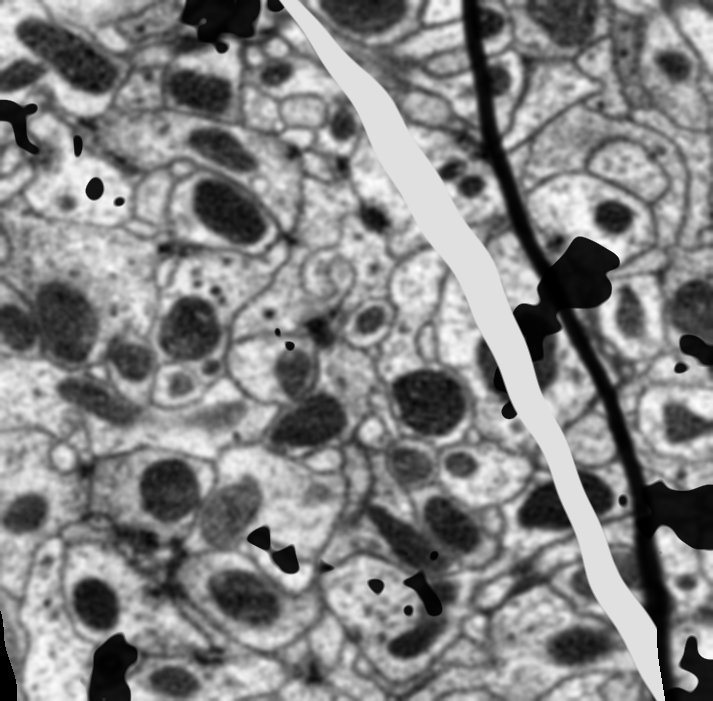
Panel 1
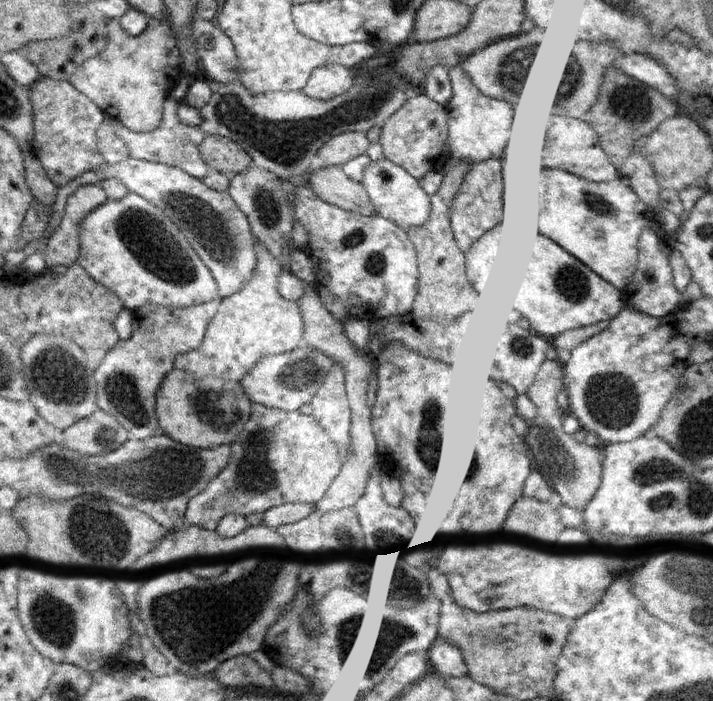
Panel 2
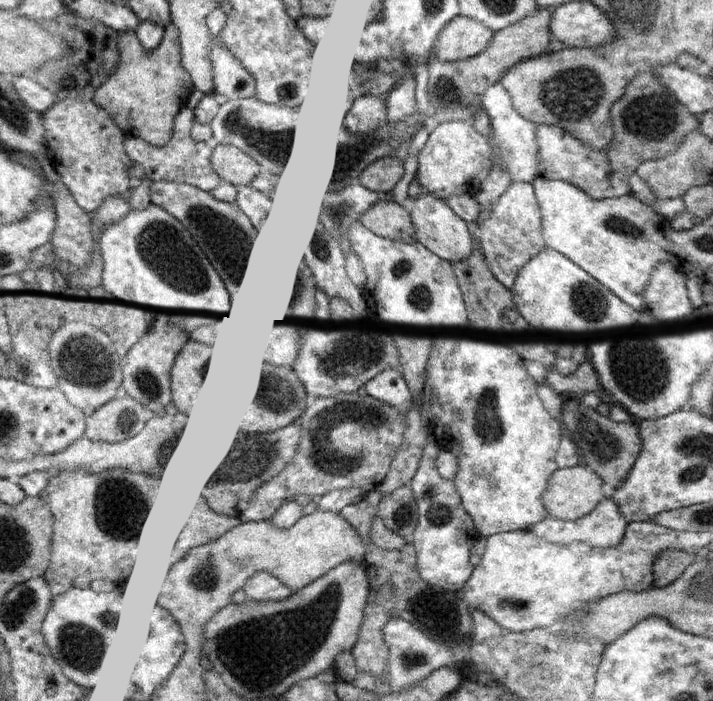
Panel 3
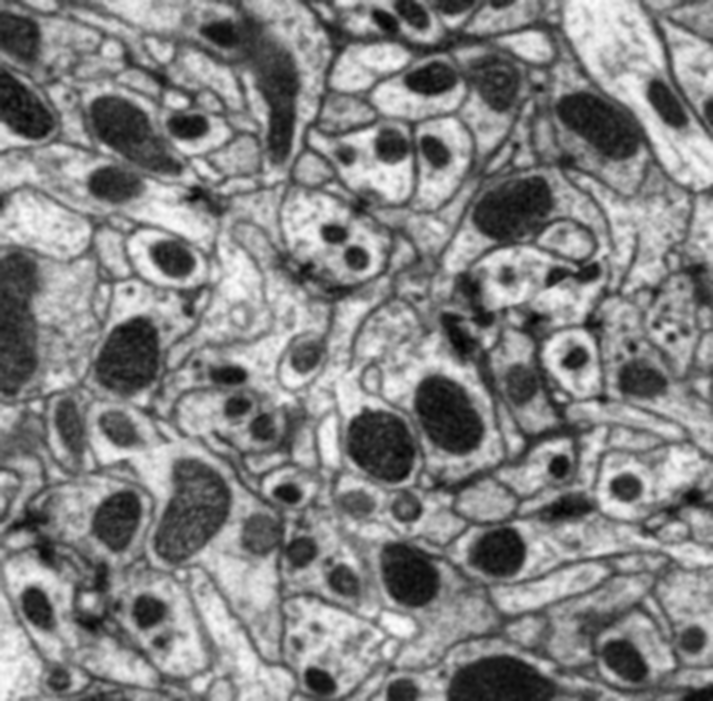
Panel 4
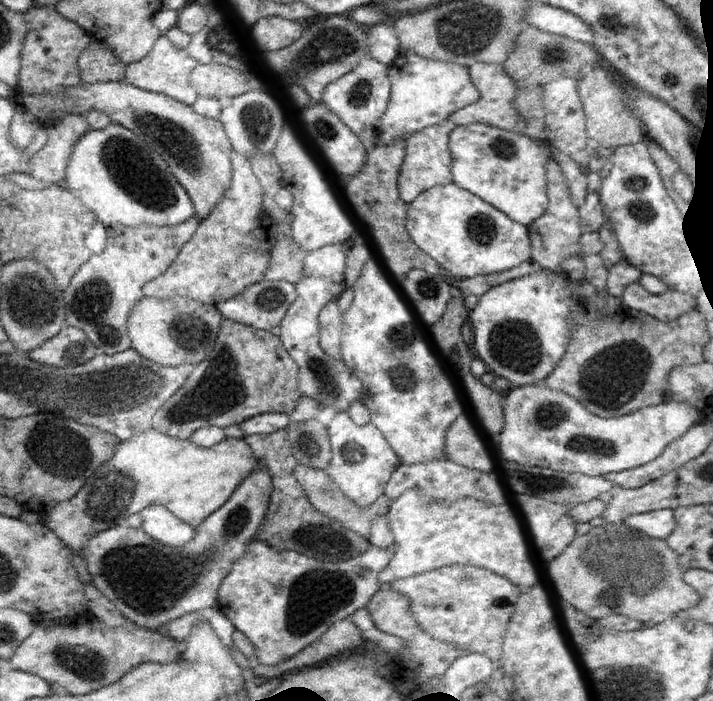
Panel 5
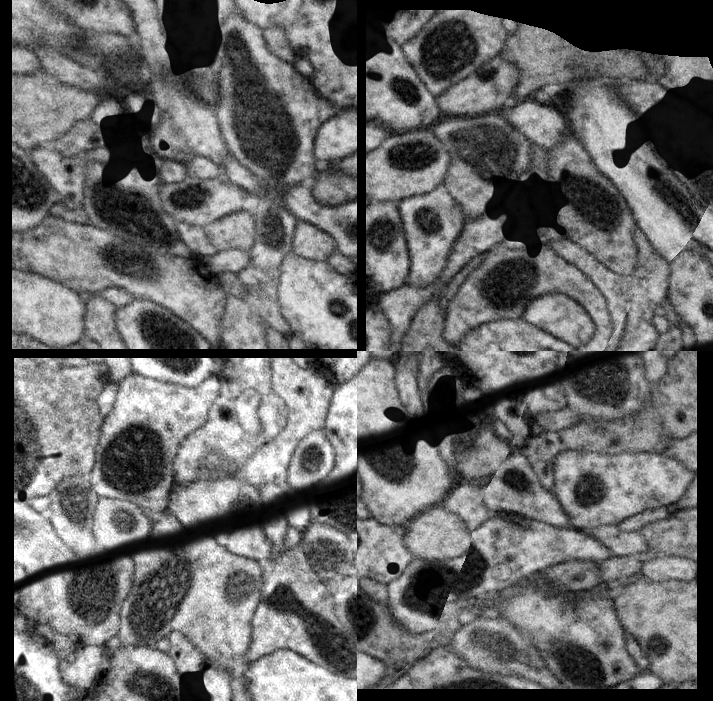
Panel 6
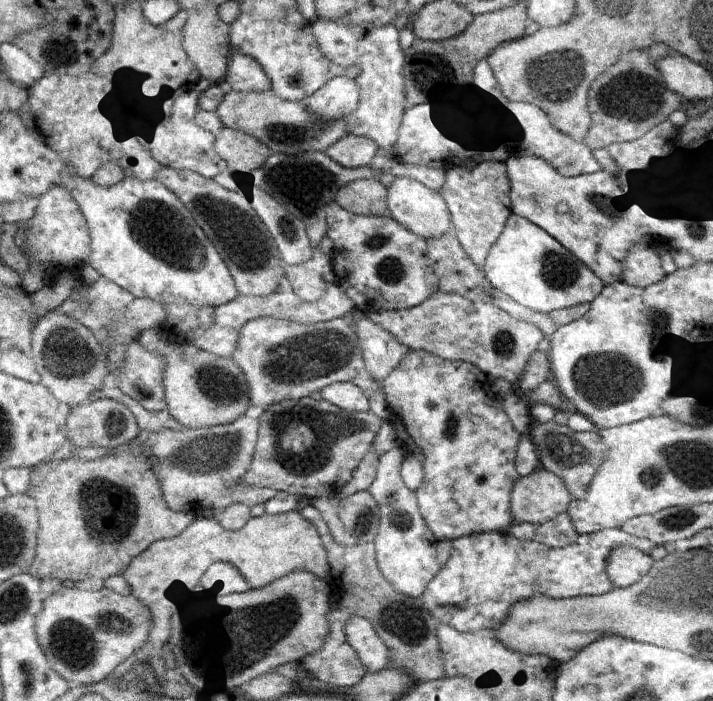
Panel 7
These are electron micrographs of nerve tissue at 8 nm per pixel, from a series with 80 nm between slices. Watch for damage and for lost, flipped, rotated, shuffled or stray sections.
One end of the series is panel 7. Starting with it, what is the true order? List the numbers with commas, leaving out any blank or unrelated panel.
7, 3, 2, 5, 1, 6, 4

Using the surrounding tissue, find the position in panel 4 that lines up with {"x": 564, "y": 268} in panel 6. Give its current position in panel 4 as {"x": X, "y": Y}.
{"x": 569, "y": 190}

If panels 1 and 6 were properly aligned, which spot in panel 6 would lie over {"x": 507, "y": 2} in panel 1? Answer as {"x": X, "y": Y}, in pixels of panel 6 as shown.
{"x": 433, "y": 139}

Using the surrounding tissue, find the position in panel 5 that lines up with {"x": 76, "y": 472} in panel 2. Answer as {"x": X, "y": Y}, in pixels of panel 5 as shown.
{"x": 37, "y": 386}

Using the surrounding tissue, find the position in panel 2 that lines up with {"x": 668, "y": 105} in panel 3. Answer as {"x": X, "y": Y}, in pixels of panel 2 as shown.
{"x": 655, "y": 92}

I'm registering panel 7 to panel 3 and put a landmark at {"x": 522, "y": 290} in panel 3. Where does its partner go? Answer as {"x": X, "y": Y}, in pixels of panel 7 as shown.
{"x": 493, "y": 260}

